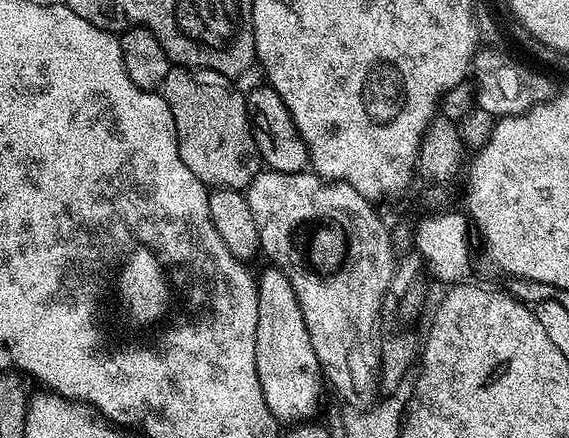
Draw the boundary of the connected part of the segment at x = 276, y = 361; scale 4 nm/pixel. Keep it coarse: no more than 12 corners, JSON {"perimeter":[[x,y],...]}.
{"perimeter":[[258,273],[255,361],[269,410],[307,422],[325,389],[297,294]]}

